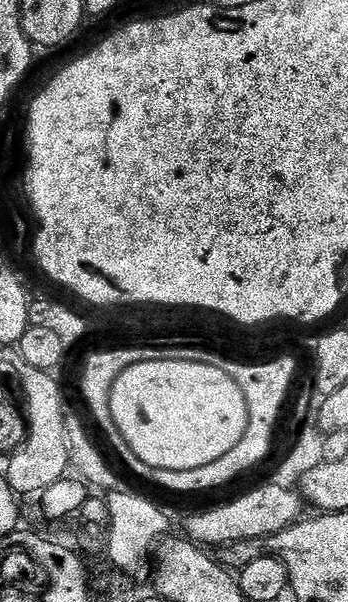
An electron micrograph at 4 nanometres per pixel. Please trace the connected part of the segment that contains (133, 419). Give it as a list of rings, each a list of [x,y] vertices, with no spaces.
[[[144,361],[140,365],[132,365],[128,369],[124,369],[124,373],[120,373],[120,377],[116,377],[116,385],[112,385],[110,405],[112,421],[116,421],[116,429],[120,429],[124,441],[128,441],[132,453],[136,453],[136,457],[140,457],[140,461],[144,461],[150,467],[155,467],[158,471],[160,469],[187,471],[188,469],[200,469],[200,465],[212,465],[212,461],[220,461],[220,457],[224,457],[224,453],[236,449],[236,445],[240,445],[240,437],[244,437],[244,429],[248,429],[248,405],[244,401],[244,393],[240,389],[240,385],[236,385],[236,381],[232,381],[232,377],[228,377],[228,373],[224,373],[224,369],[216,369],[209,361],[204,363]]]

